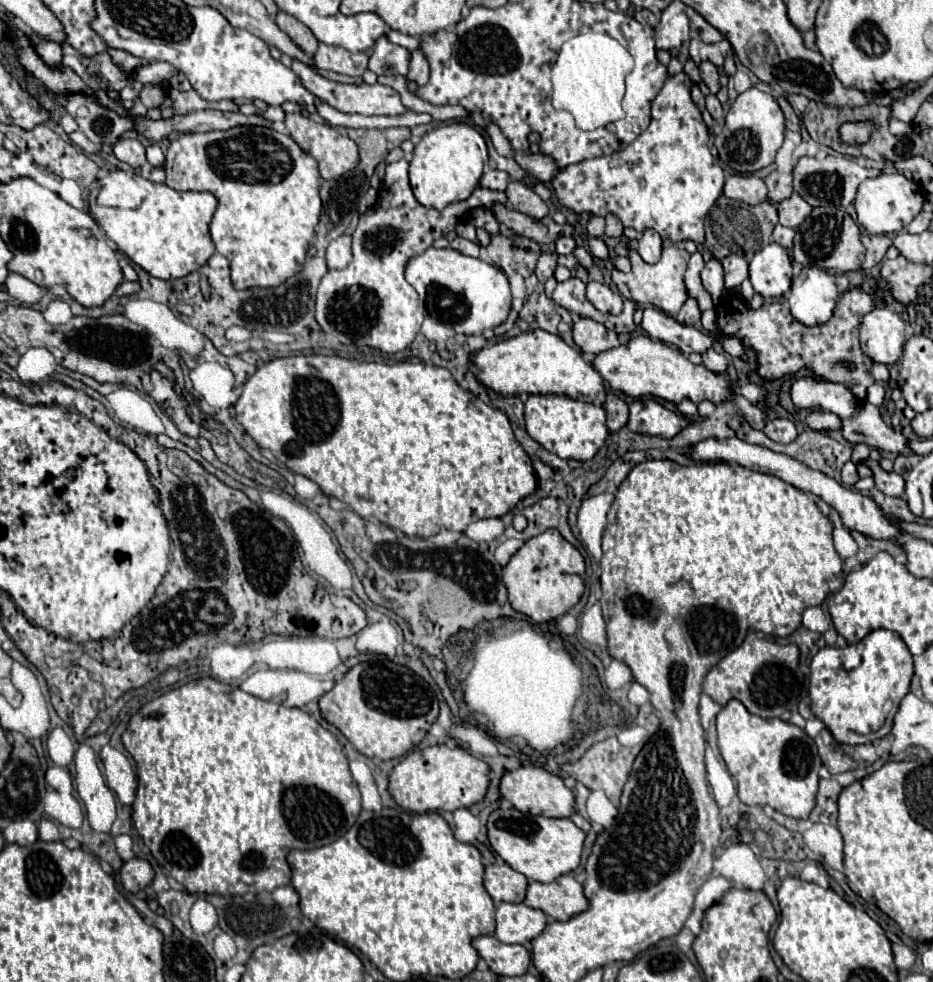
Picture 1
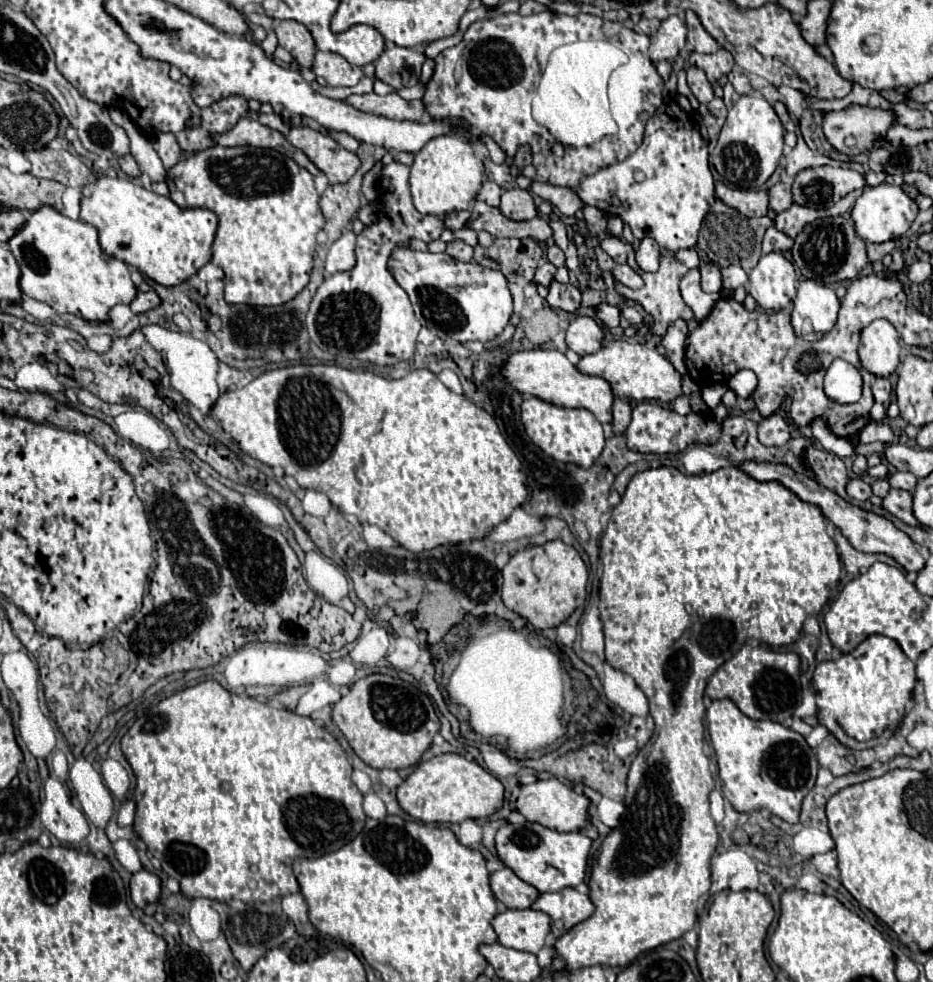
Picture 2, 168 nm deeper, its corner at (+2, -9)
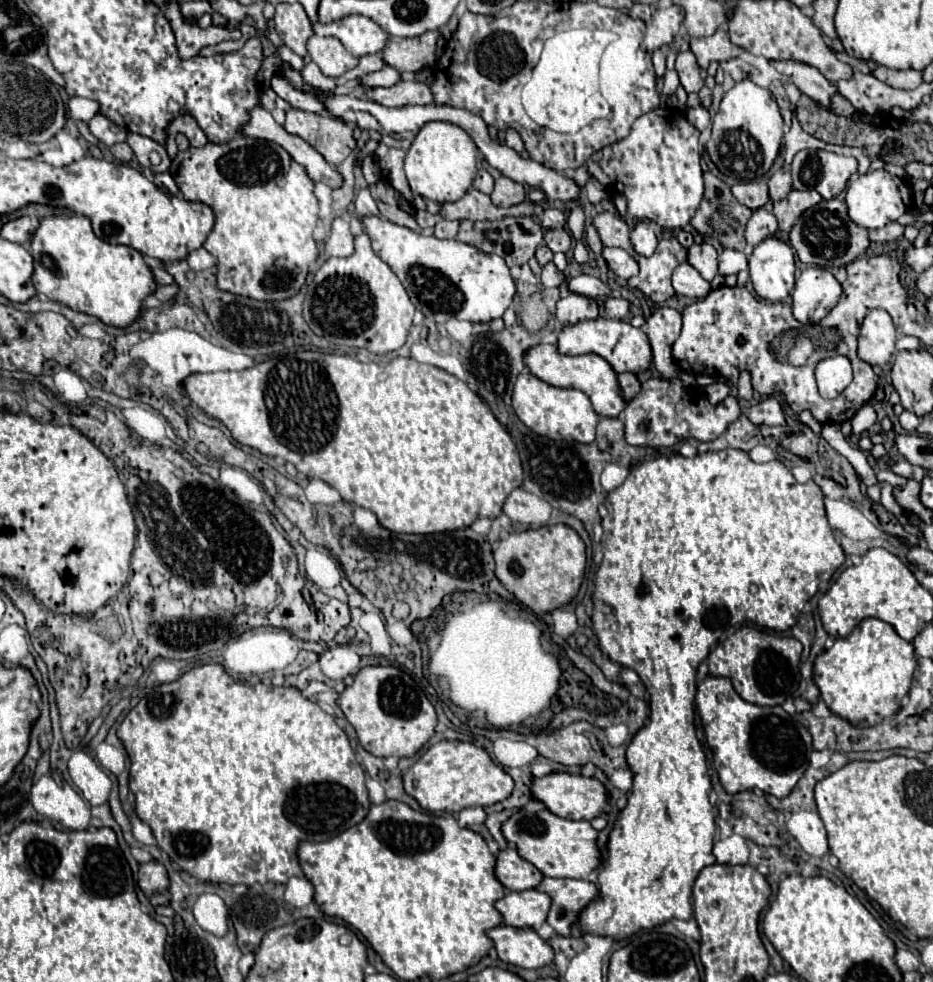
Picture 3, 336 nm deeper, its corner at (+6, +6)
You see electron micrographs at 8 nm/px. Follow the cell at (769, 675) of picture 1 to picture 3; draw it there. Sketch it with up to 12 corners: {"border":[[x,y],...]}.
{"border":[[744,626],[708,656],[746,702],[798,692],[802,644]]}

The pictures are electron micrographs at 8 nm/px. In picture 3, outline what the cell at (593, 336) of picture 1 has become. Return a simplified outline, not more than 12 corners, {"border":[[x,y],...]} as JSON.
{"border":[[580,294],[556,304],[562,326],[598,318],[598,304]]}

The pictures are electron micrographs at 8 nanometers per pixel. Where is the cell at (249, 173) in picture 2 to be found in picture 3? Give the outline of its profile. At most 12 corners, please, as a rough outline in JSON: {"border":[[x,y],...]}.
{"border":[[236,134],[170,174],[216,224],[220,290],[298,294],[318,258],[314,182]]}

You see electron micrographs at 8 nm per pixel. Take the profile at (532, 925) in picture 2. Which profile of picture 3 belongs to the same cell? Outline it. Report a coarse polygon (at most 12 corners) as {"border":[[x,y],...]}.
{"border":[[506,892],[494,906],[506,926],[538,930],[550,896]]}

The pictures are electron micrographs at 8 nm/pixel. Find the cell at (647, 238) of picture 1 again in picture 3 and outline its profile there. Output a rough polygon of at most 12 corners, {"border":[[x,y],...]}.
{"border":[[640,222],[630,232],[634,250],[652,256],[656,232],[650,222]]}

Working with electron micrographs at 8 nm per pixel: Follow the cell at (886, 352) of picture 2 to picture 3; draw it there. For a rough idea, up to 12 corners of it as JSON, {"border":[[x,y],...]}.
{"border":[[870,310],[860,328],[858,356],[884,366],[896,328],[884,310]]}

